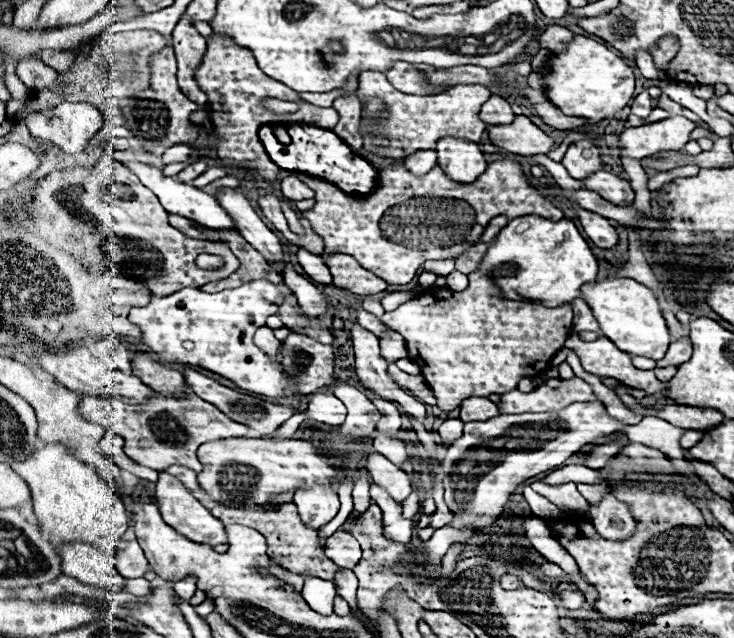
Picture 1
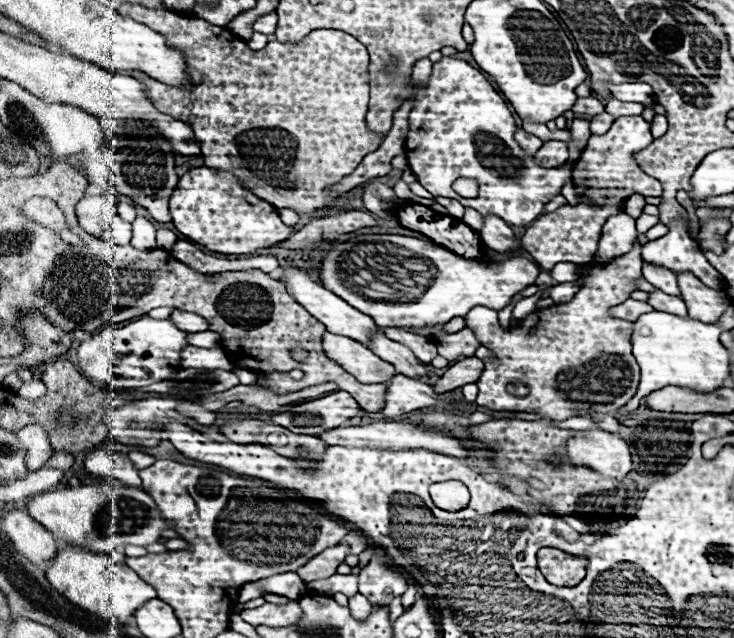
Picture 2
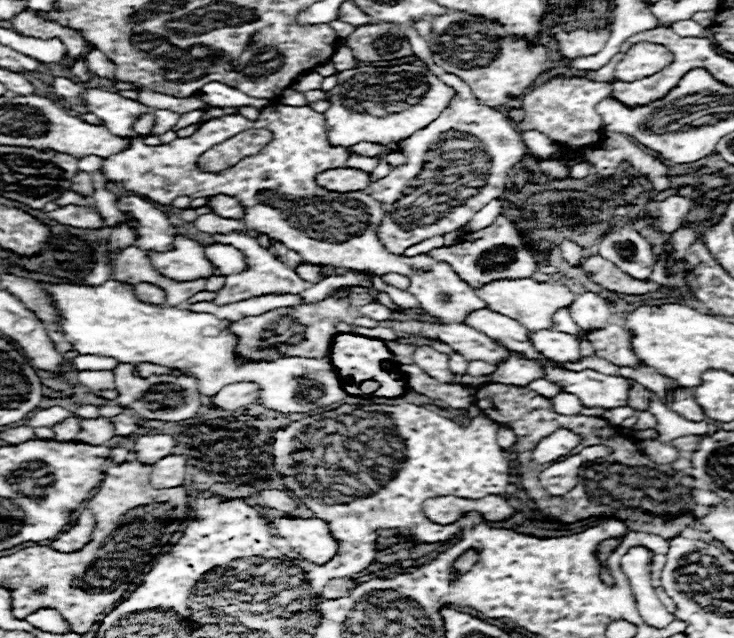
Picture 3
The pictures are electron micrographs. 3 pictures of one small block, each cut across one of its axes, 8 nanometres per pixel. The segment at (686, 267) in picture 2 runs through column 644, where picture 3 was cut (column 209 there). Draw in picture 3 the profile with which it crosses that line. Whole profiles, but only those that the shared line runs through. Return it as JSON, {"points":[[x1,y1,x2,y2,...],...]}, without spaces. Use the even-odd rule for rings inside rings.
{"points":[[216,242,208,244,208,246,204,246,204,256,206,256,206,260,210,260,212,266,216,266,220,272,224,272,224,276,244,272,248,268,246,256,230,244,216,244]]}

